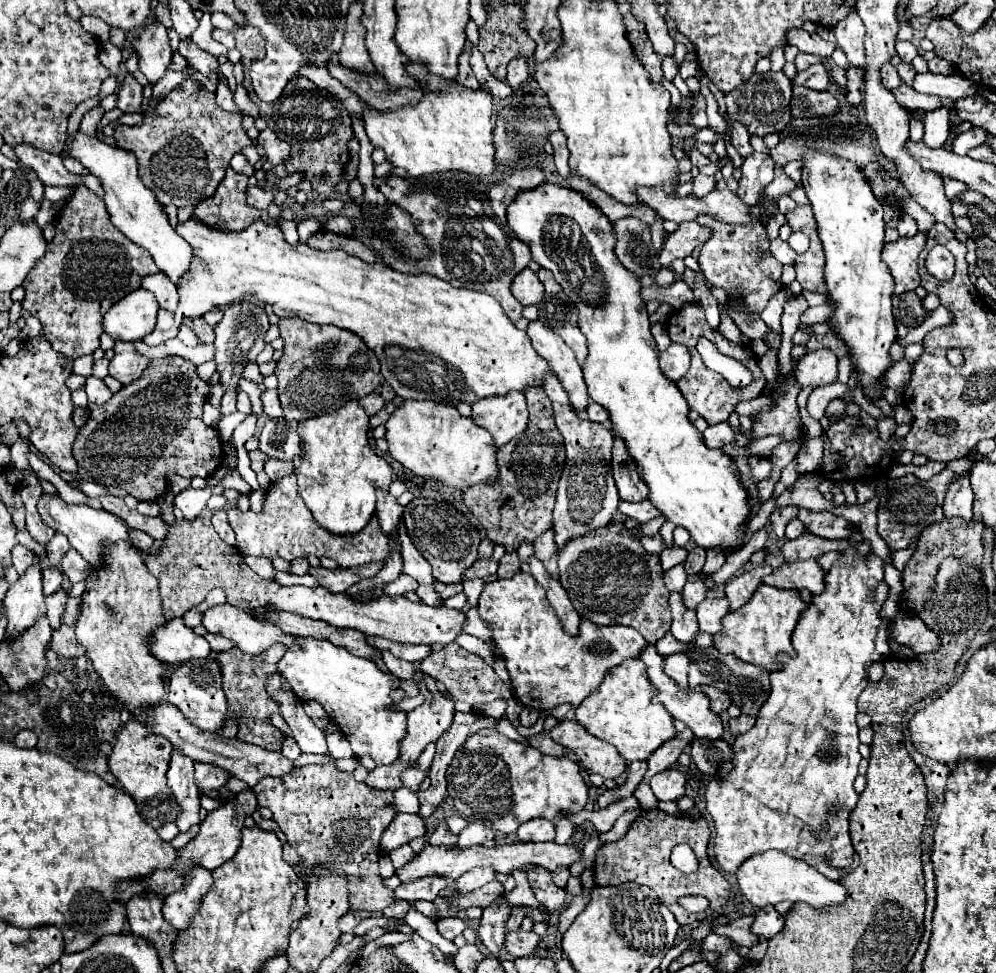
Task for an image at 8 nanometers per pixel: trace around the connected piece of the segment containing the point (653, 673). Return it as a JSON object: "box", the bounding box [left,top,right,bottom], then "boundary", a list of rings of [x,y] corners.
{"box":[639,645,723,739],"boundary":[[[647,645],[647,647],[641,651],[639,657],[641,657],[641,661],[647,665],[647,677],[649,677],[649,681],[653,683],[653,687],[657,689],[657,695],[653,697],[655,703],[665,705],[665,709],[671,713],[671,717],[683,721],[683,723],[695,733],[695,737],[701,737],[701,739],[719,739],[719,737],[723,737],[723,725],[721,725],[719,717],[709,709],[709,697],[707,697],[701,689],[681,689],[677,683],[673,683],[673,679],[669,679],[669,677],[661,671],[663,657],[657,653],[655,645]]]}

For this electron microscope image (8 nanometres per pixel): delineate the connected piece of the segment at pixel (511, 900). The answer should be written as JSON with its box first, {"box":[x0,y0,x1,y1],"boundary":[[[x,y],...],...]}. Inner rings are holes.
{"box":[505,869,546,910],"boundary":[[[522,869],[514,870],[511,875],[515,879],[516,887],[510,891],[505,892],[505,900],[513,907],[517,905],[531,906],[542,910],[546,909],[535,898],[532,889],[528,883],[527,874]]]}

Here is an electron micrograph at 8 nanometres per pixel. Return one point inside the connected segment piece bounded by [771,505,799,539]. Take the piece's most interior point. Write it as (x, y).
(780, 517)

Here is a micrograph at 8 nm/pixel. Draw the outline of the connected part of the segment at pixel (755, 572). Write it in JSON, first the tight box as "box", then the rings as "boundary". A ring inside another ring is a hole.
{"box":[725,565,773,611],"boundary":[[[765,565],[765,567],[757,567],[757,569],[751,569],[751,571],[745,571],[745,573],[737,575],[735,579],[727,581],[725,593],[727,593],[727,599],[731,603],[731,611],[737,611],[739,607],[743,607],[753,597],[755,589],[761,583],[761,577],[769,575],[771,571],[773,569],[769,565]]]}

